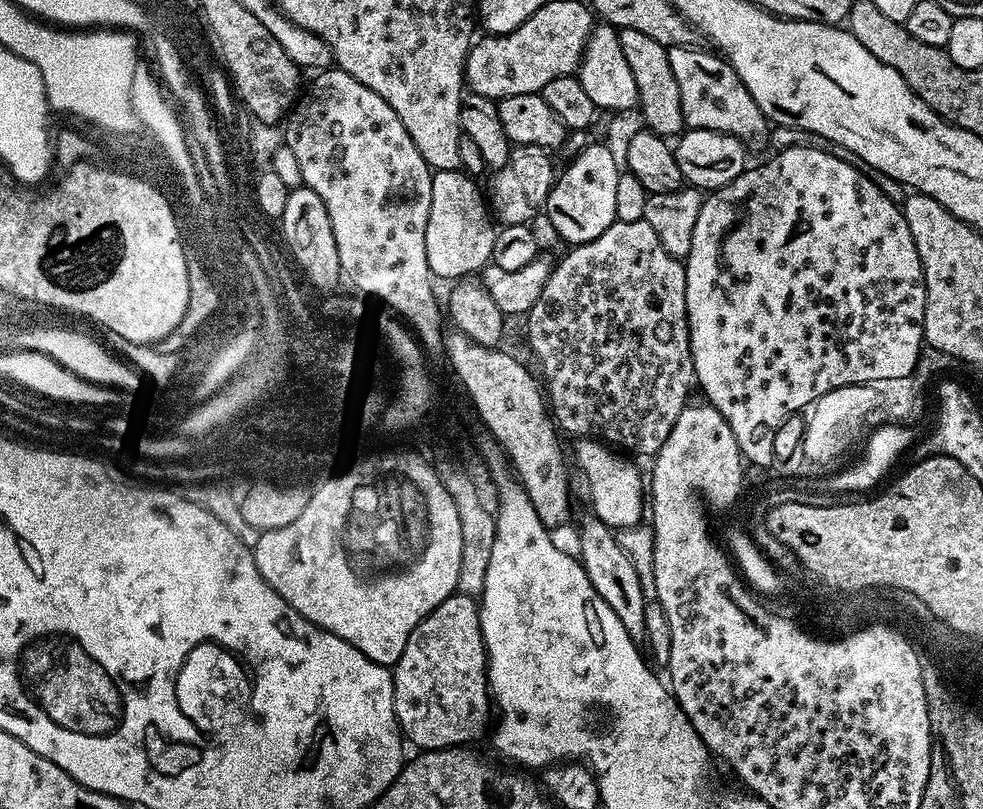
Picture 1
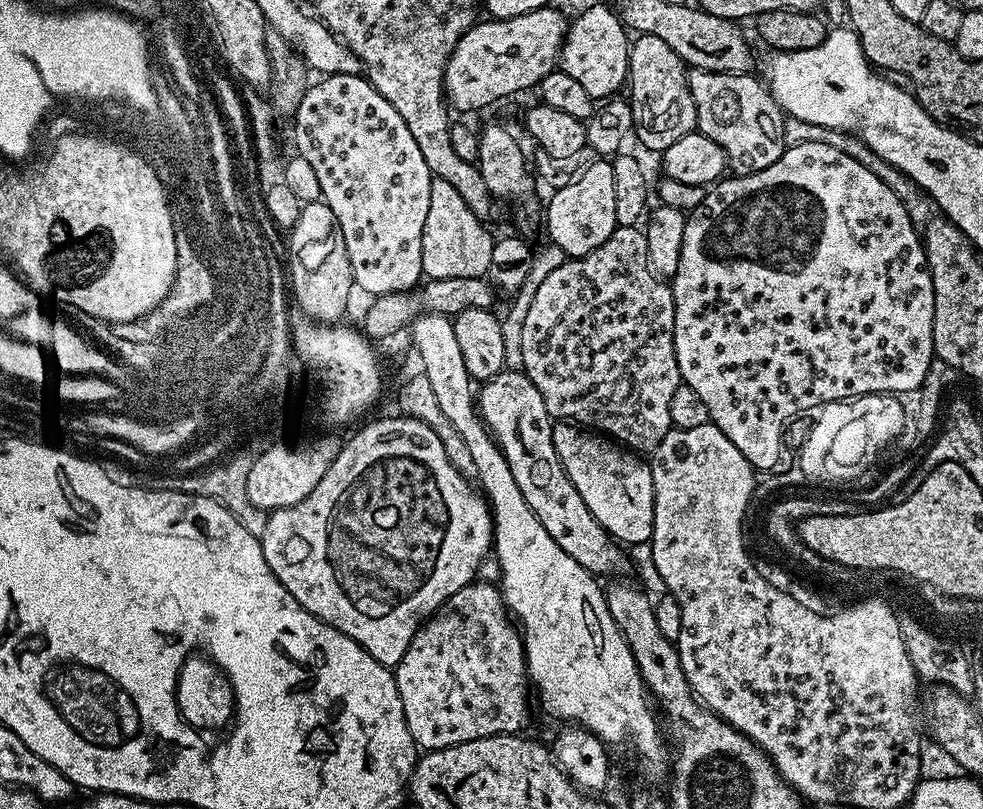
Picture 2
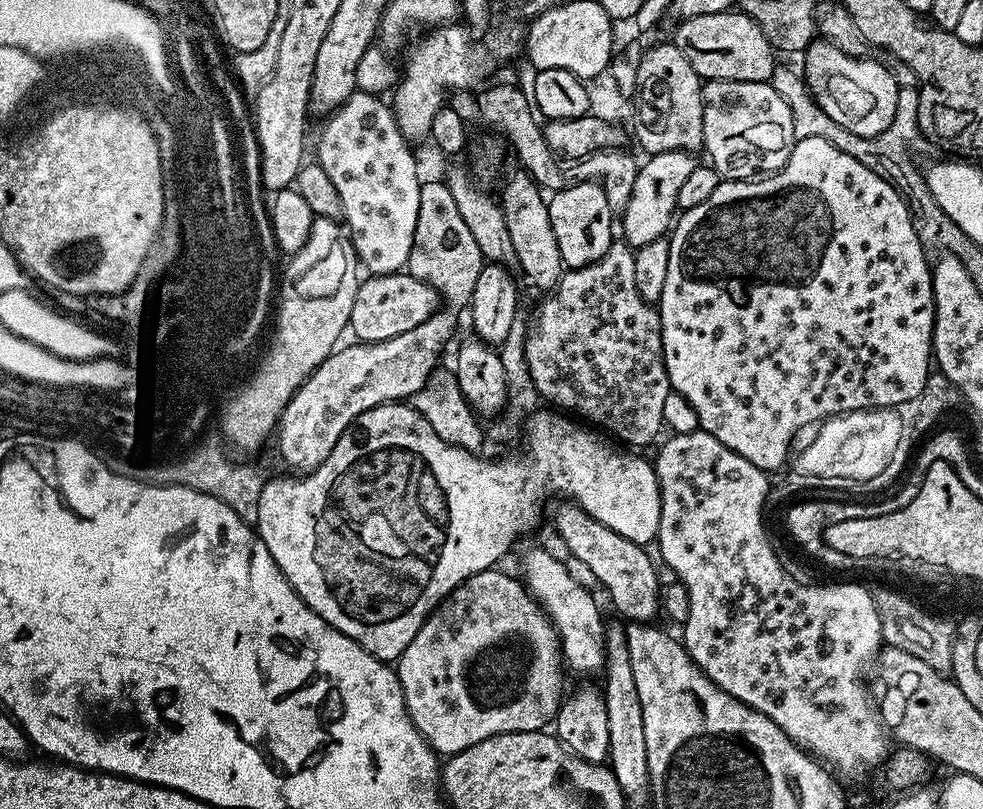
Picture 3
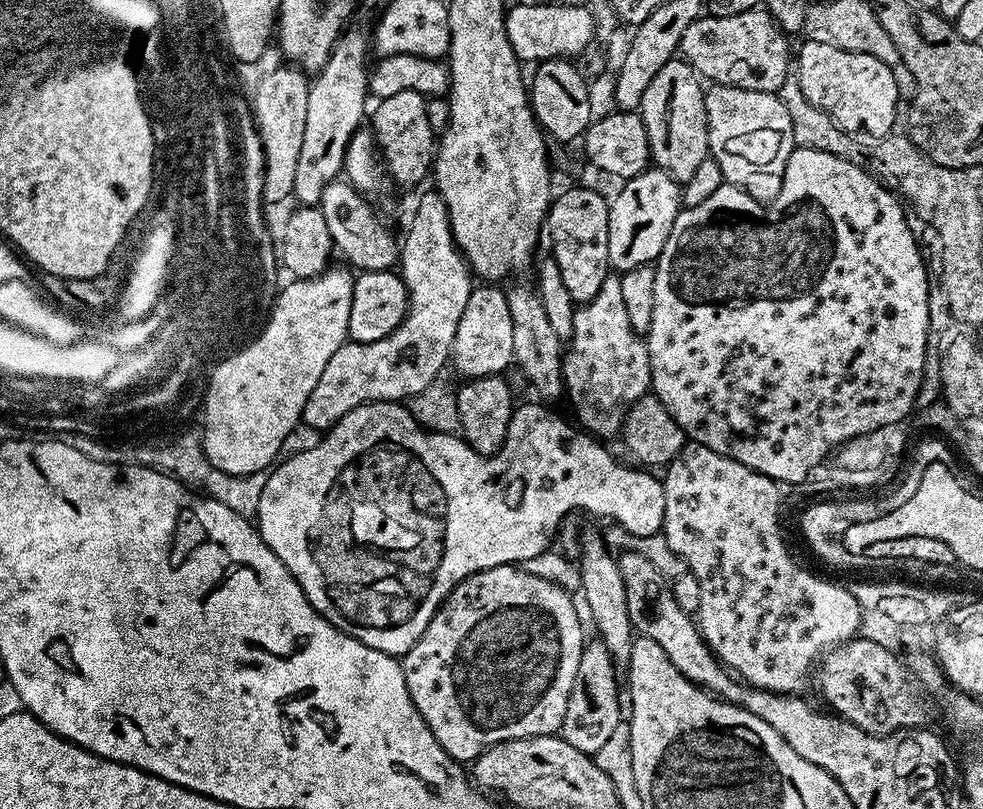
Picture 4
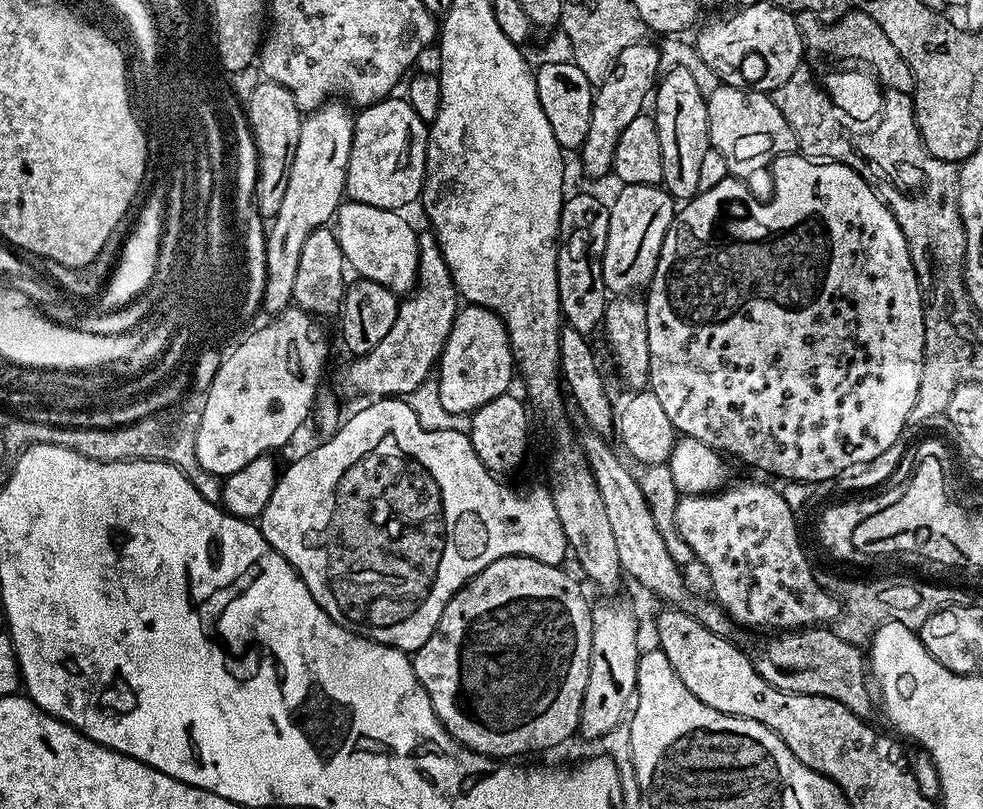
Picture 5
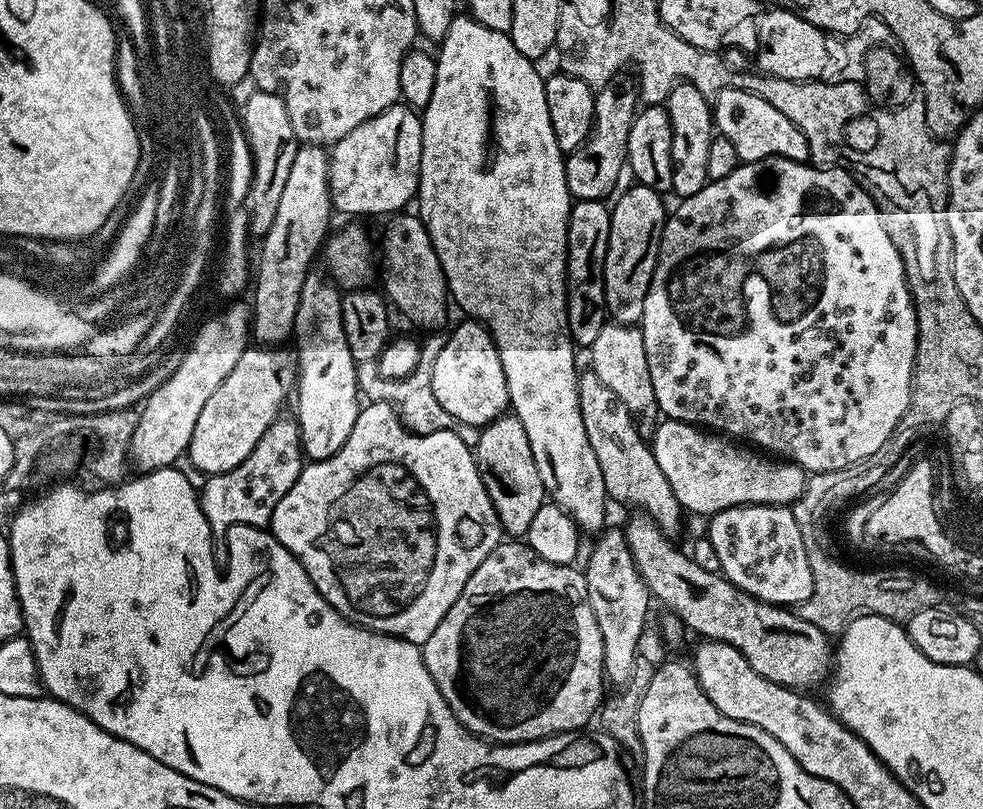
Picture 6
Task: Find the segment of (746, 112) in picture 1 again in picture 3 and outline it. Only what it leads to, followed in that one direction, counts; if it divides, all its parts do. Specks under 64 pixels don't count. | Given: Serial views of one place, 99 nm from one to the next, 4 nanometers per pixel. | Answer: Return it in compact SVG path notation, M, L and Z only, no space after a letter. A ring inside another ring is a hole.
M704 80L702 84L704 93L704 146L703 151L708 152L711 167L715 168L721 180L750 180L761 174L779 172L784 163L790 158L792 145L796 143L794 136L794 122L792 121L791 108L778 93L773 90L768 82L734 82L733 80Z

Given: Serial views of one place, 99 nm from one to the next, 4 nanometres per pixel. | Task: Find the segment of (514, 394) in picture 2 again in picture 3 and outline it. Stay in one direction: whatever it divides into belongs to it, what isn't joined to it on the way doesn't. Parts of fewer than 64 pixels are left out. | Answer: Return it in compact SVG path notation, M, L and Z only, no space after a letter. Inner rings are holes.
M564 502L556 512L556 532L564 539L568 552L608 591L612 604L628 622L652 622L661 611L659 582L654 563L647 557L643 544L622 538L610 526L595 520L575 502Z

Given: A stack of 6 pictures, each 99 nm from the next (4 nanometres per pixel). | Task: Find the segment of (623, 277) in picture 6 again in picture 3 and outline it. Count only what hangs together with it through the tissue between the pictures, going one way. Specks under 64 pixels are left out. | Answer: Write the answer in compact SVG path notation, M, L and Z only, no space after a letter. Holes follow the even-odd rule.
M657 152L649 155L647 159L645 164L643 161L637 167L634 191L623 205L624 233L622 236L633 249L642 247L646 242L661 239L673 227L678 190L682 190L686 178L690 178L692 171L698 167L697 161L692 161L694 156L691 152Z

